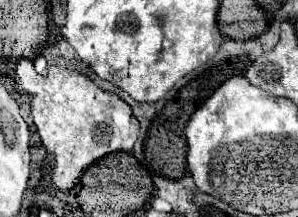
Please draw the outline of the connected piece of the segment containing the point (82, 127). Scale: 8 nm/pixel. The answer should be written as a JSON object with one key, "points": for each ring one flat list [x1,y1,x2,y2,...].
{"points":[[22,59,16,67,18,79,22,87,32,95,30,101,30,115,38,129,38,135,42,139,42,145,48,153,54,155,54,183,62,191,72,189,84,169,92,165,94,161,102,159,108,153,114,151,132,151,136,139,138,139,138,119,132,115,132,109,126,101,122,101,116,93,100,89,90,77,78,71,68,71,62,67,50,67,46,75,38,75,34,71,34,65,30,59]]}

